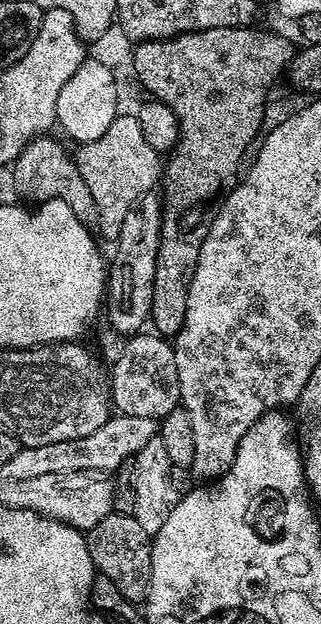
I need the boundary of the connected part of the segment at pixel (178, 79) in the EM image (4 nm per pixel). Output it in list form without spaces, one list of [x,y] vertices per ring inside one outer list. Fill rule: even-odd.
[[[254,26],[214,27],[175,35],[172,39],[145,39],[134,44],[131,67],[135,70],[136,81],[148,91],[146,94],[150,98],[169,105],[179,122],[179,144],[166,156],[161,171],[163,221],[157,265],[153,273],[153,305],[149,320],[150,326],[155,326],[152,328],[164,337],[174,337],[185,321],[189,285],[193,285],[193,273],[197,273],[197,257],[201,257],[201,245],[205,245],[205,237],[209,237],[209,229],[223,200],[239,182],[241,168],[264,130],[263,106],[267,103],[267,94],[278,81],[279,74],[282,71],[284,74],[290,68],[295,57],[296,44],[291,44],[285,36],[255,30]]]

